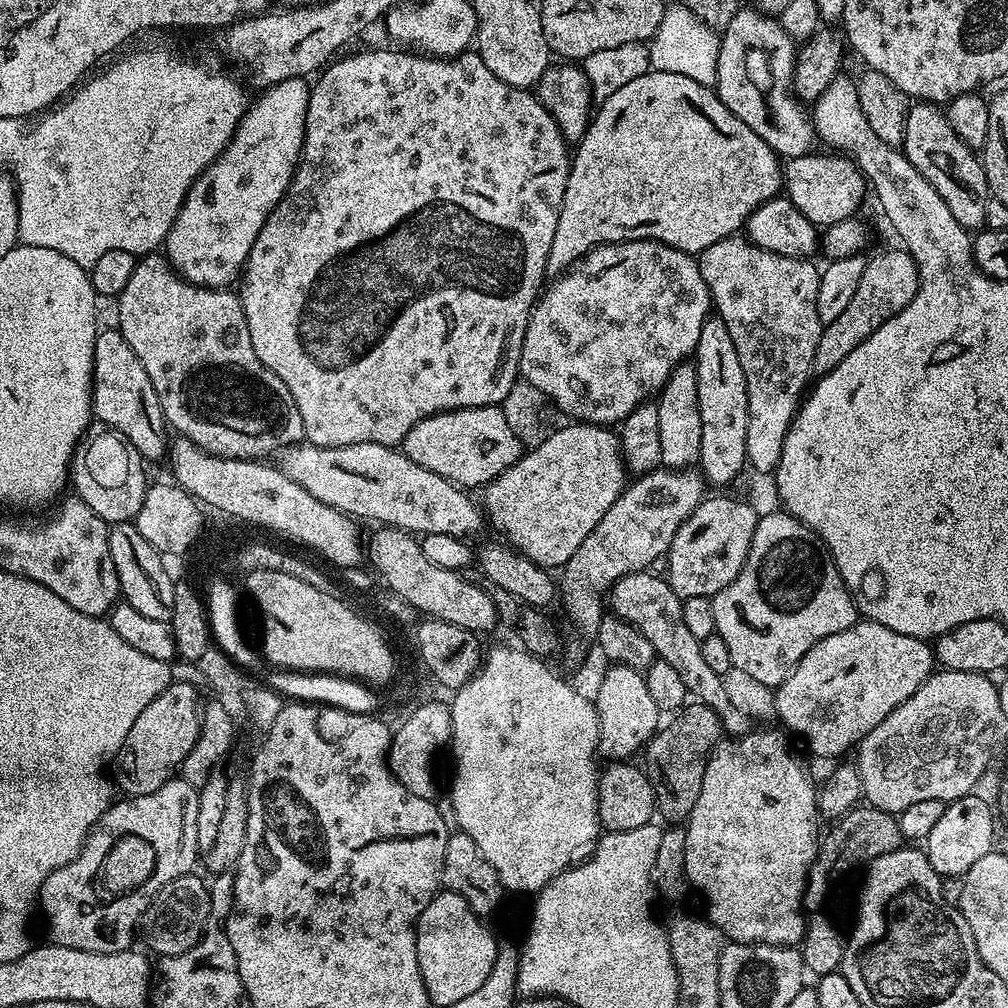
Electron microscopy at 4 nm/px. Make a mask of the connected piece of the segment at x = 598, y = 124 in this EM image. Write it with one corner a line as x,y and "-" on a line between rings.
651,70
599,101
584,136
575,145
546,273
555,278
593,248
625,240
656,240
698,254
722,238
737,235
758,206
781,192
781,157
734,115
709,85
694,82
686,74

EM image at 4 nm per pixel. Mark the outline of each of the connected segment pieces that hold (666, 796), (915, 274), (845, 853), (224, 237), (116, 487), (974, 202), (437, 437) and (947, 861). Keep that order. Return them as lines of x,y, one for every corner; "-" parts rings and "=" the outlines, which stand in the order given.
692,702
687,705
679,714
673,715
672,720
663,725
656,735
648,741
643,749
642,756
648,759
646,771
648,781
654,786
656,795
656,810
661,821
672,826
680,826
687,821
688,815
694,810
694,802
698,802
698,790
702,790
702,774
706,774
706,762
716,745
722,739
722,729
718,714
705,704
=
895,246
889,252
880,252
877,256
868,256
862,278
858,282
858,291
854,293
854,299
842,310
842,315
834,318
834,322
824,325
822,338
818,338
818,350
814,352
813,369
823,374
834,370
854,346
858,346
882,322
894,318
898,310
902,310
914,298
914,294
920,288
920,266
910,253
903,247
=
857,806
827,829
826,835
820,841
820,851
808,874
808,885
804,888
804,908
820,910
828,900
832,887
847,874
851,868
859,869
867,866
874,858
882,854
890,854
894,849
905,843
900,833
900,821
891,812
883,812
871,806
=
303,79
283,80
265,87
261,91
264,93
249,103
248,111
228,145
221,150
220,157
193,180
186,198
180,204
178,218
162,245
163,255
179,276
200,288
228,288
231,280
235,281
243,273
250,250
266,218
284,198
292,184
292,177
296,175
296,166
304,151
309,91
309,85
=
111,430
100,431
104,432
98,433
92,441
89,439
82,450
73,456
70,484
76,487
73,488
75,495
86,502
86,506
90,506
98,518
110,526
126,524
135,521
138,510
142,510
144,495
150,487
150,479
144,473
146,461
122,434
=
916,102
908,109
902,151
908,161
938,190
938,198
946,202
950,214
958,218
962,227
980,230
986,224
986,210
990,193
981,157
950,126
945,109
927,102
=
493,406
490,408
459,408
453,412
439,412
433,416
428,416
413,426
410,434
406,434
402,451
411,460
418,462
418,466
451,480
452,483
460,485
461,488
480,490
492,480
497,480
510,466
519,462
521,456
525,454
526,448
517,429
512,427
504,415
503,407
=
969,794
951,801
938,818
924,844
928,861
941,878
960,878
968,872
970,866
978,862
993,849
994,815
993,807
977,794

